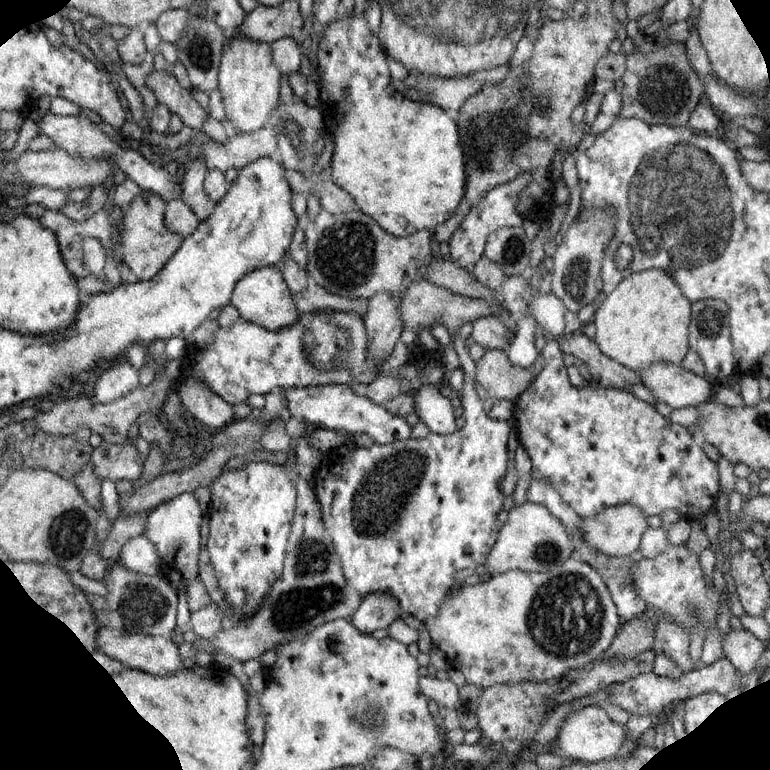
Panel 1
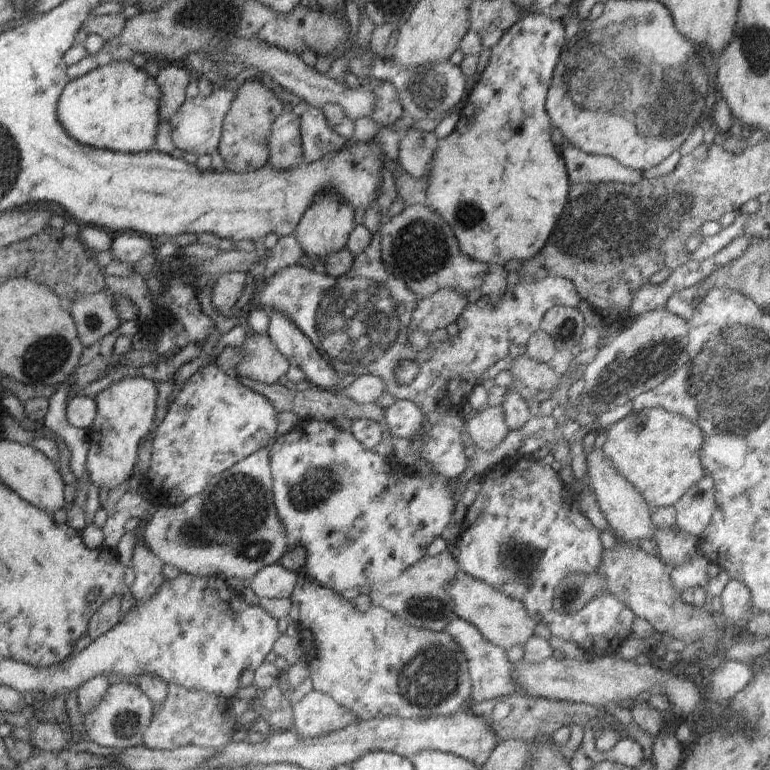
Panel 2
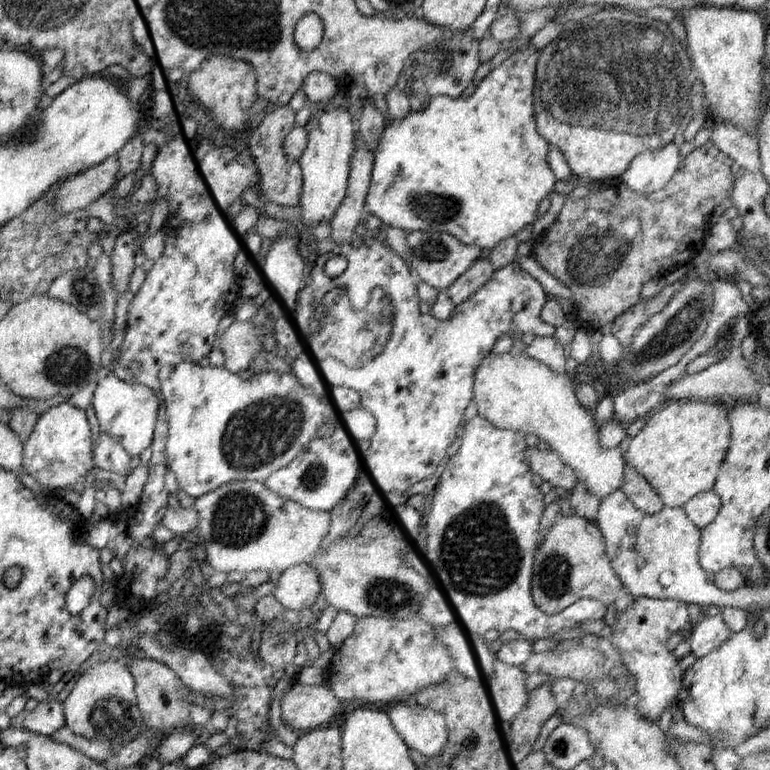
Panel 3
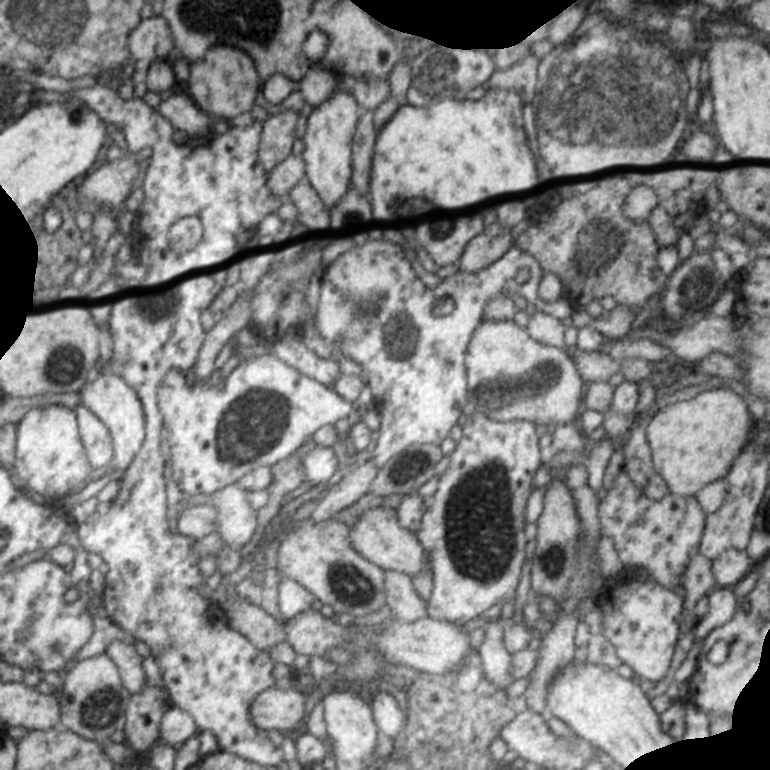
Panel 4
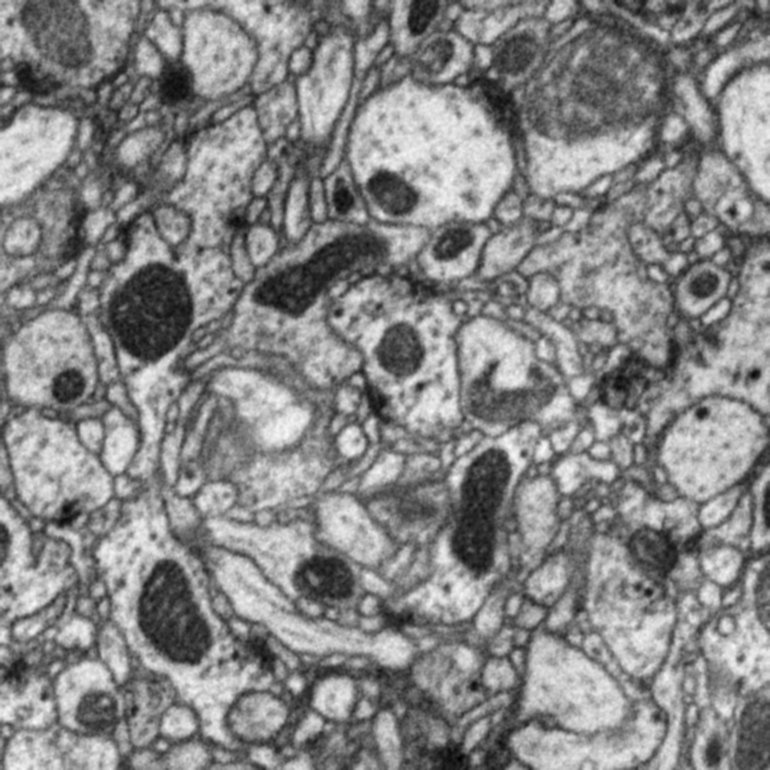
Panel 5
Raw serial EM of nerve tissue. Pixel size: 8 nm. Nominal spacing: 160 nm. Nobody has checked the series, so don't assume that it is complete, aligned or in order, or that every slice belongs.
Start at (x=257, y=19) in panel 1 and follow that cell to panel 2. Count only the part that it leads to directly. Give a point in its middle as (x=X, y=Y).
(x=493, y=19)

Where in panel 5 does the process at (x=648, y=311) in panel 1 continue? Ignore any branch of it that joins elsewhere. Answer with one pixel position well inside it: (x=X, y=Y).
(x=714, y=445)

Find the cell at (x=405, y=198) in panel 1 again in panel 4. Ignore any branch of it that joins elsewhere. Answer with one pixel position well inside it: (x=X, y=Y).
(x=462, y=174)

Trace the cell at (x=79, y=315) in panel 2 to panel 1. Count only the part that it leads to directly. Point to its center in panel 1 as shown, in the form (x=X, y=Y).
(x=114, y=463)

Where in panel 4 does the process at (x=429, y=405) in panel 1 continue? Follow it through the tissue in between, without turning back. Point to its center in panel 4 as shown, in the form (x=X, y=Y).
(x=266, y=412)

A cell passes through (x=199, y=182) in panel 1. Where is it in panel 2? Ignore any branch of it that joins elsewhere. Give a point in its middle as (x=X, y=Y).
(x=318, y=140)

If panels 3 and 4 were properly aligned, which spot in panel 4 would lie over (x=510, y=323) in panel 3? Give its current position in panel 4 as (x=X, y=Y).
(x=511, y=306)

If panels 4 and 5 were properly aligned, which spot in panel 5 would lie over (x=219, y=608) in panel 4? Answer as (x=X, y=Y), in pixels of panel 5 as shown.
(x=220, y=614)

